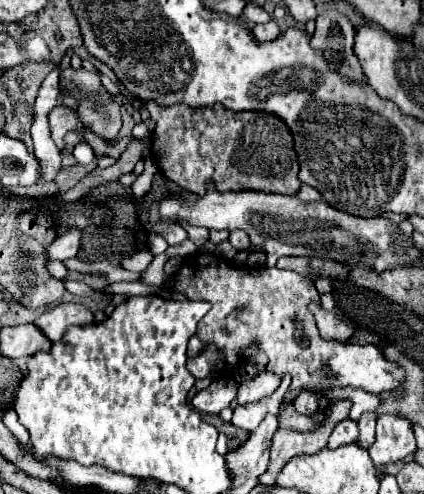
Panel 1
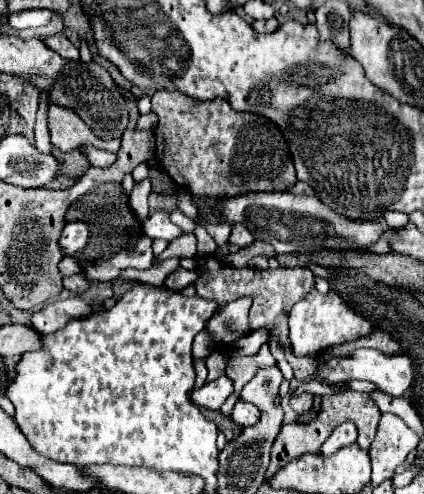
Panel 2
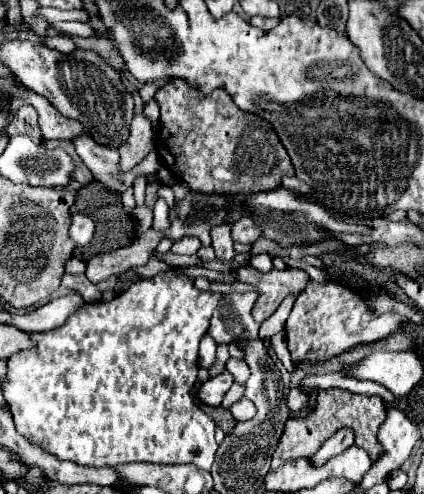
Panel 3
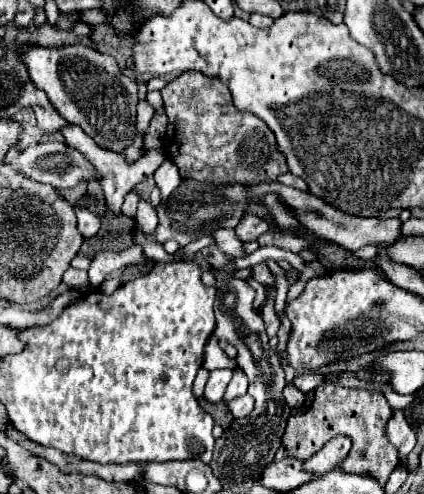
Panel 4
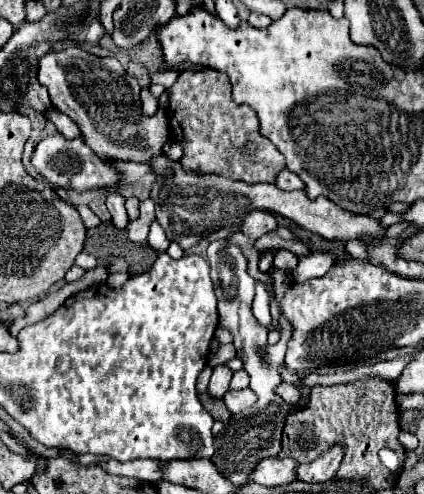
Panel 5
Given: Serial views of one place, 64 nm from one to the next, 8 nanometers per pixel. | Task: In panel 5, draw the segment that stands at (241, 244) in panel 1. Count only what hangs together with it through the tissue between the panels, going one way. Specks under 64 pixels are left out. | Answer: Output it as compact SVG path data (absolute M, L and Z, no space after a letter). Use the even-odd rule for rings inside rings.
M254 210L250 216L246 216L246 220L242 222L242 234L250 236L250 238L260 238L266 232L272 232L278 228L278 220L274 214L266 212L266 210Z

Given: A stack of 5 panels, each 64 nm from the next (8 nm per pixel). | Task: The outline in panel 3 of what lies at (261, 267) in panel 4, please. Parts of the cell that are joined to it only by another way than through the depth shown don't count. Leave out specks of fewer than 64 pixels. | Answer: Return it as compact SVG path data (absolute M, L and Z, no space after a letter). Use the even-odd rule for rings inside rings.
M252 266L240 268L238 278L240 282L250 282L258 286L258 300L252 308L252 316L256 318L256 322L264 322L270 314L274 314L286 294L302 292L306 288L306 282L310 280L308 274L298 268L260 272Z

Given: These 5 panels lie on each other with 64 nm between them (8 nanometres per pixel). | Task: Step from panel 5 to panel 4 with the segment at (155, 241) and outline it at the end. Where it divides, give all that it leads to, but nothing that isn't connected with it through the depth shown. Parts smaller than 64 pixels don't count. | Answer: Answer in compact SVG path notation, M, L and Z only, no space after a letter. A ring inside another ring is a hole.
M140 200L140 206L138 206L138 212L136 212L136 222L142 226L142 230L146 232L146 234L152 234L152 232L156 232L156 226L158 226L158 216L156 216L156 210L148 204L148 202L144 202L144 200Z

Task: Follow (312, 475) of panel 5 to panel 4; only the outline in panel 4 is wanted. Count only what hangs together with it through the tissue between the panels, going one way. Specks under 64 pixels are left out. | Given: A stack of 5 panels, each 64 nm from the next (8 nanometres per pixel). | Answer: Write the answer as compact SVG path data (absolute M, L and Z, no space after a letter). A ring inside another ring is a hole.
M346 436L332 438L320 452L316 452L310 460L304 462L304 470L314 476L324 476L332 470L338 470L338 464L346 458L352 442Z

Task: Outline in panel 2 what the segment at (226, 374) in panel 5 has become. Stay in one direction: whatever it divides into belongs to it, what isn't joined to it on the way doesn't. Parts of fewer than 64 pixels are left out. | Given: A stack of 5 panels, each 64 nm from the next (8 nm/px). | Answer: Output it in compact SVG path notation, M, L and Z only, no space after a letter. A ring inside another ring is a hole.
M220 376L212 382L206 382L202 388L192 392L192 402L210 410L218 410L222 402L230 396L232 392L232 380L228 376Z

